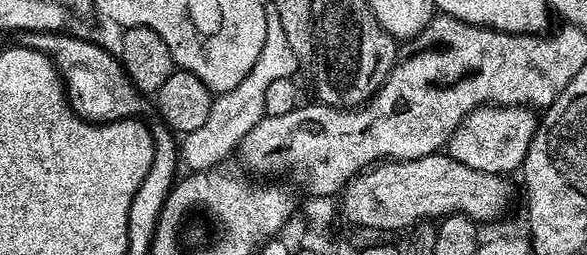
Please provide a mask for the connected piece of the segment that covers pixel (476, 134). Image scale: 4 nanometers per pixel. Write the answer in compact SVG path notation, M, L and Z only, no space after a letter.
M478 106L465 116L458 129L450 135L446 153L448 157L478 172L508 176L511 170L519 171L523 167L537 125L537 111L526 106Z

